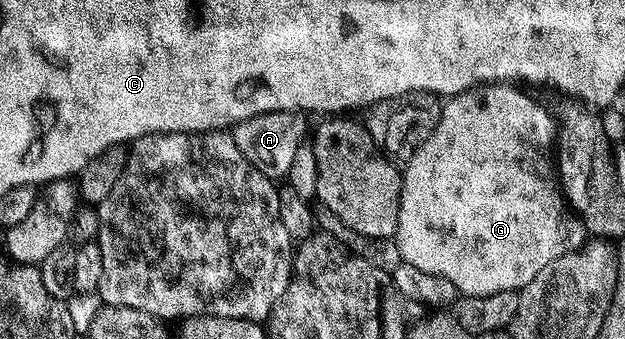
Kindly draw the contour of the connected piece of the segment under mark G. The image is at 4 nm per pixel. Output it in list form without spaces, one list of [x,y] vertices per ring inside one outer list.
[[[489,82],[468,88],[456,96],[449,96],[440,105],[440,117],[434,130],[418,146],[418,150],[403,165],[400,181],[400,209],[398,210],[398,230],[395,234],[396,245],[400,251],[400,259],[410,266],[418,266],[418,270],[426,270],[426,274],[442,274],[449,282],[454,282],[457,293],[466,296],[485,296],[499,292],[514,292],[525,288],[550,262],[562,258],[562,254],[572,252],[585,243],[584,223],[575,212],[571,211],[565,201],[564,193],[558,183],[557,173],[553,165],[544,157],[544,151],[554,144],[554,120],[544,113],[543,108],[530,96],[519,92],[506,82]]]

